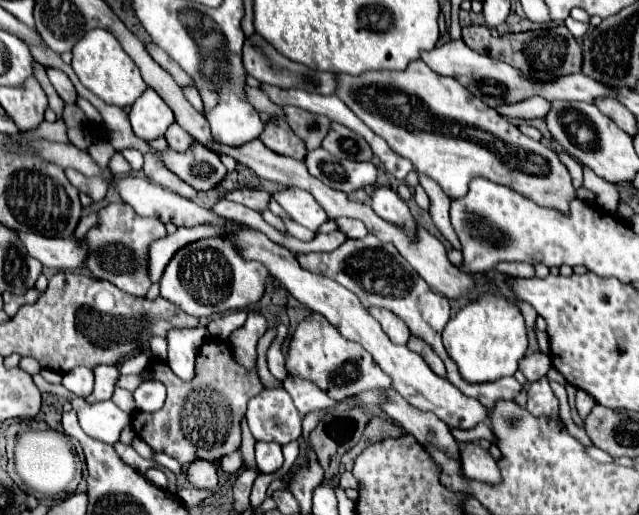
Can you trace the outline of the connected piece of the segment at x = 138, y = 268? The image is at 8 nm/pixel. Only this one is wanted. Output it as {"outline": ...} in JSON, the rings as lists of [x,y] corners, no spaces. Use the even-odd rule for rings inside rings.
{"outline":[[[110,203],[100,209],[100,225],[90,229],[84,239],[78,239],[86,247],[84,267],[96,277],[114,283],[124,293],[144,297],[152,285],[148,273],[148,249],[150,243],[166,237],[166,227],[154,217],[140,217],[124,203]]]}

